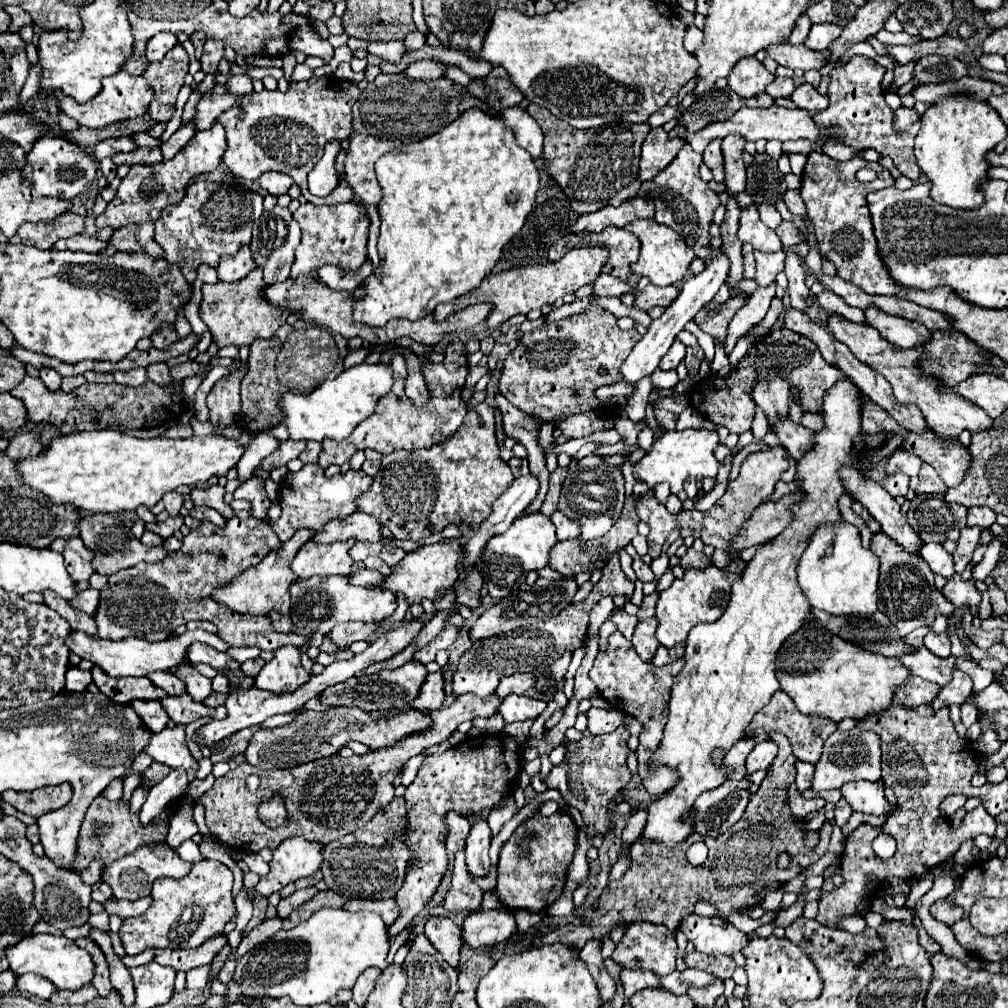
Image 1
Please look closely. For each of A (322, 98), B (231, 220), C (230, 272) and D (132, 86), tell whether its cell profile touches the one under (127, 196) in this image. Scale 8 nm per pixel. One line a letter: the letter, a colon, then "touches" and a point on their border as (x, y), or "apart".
A: touches (225, 140)
B: touches (181, 198)
C: apart
D: apart

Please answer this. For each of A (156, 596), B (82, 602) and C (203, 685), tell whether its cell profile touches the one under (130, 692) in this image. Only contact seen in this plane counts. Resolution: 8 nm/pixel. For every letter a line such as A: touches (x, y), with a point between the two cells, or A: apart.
A: apart
B: apart
C: apart

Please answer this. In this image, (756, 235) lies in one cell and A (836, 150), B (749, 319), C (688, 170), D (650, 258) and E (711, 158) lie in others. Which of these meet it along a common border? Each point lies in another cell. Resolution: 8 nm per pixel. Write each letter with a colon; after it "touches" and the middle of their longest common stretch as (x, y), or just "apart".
A: apart
B: apart
C: apart
D: apart
E: apart

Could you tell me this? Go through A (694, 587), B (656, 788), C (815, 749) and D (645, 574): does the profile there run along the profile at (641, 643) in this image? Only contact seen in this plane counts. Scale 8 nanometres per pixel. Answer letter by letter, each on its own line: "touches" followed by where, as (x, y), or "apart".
A: touches (656, 629)
B: touches (637, 652)
C: apart
D: apart

